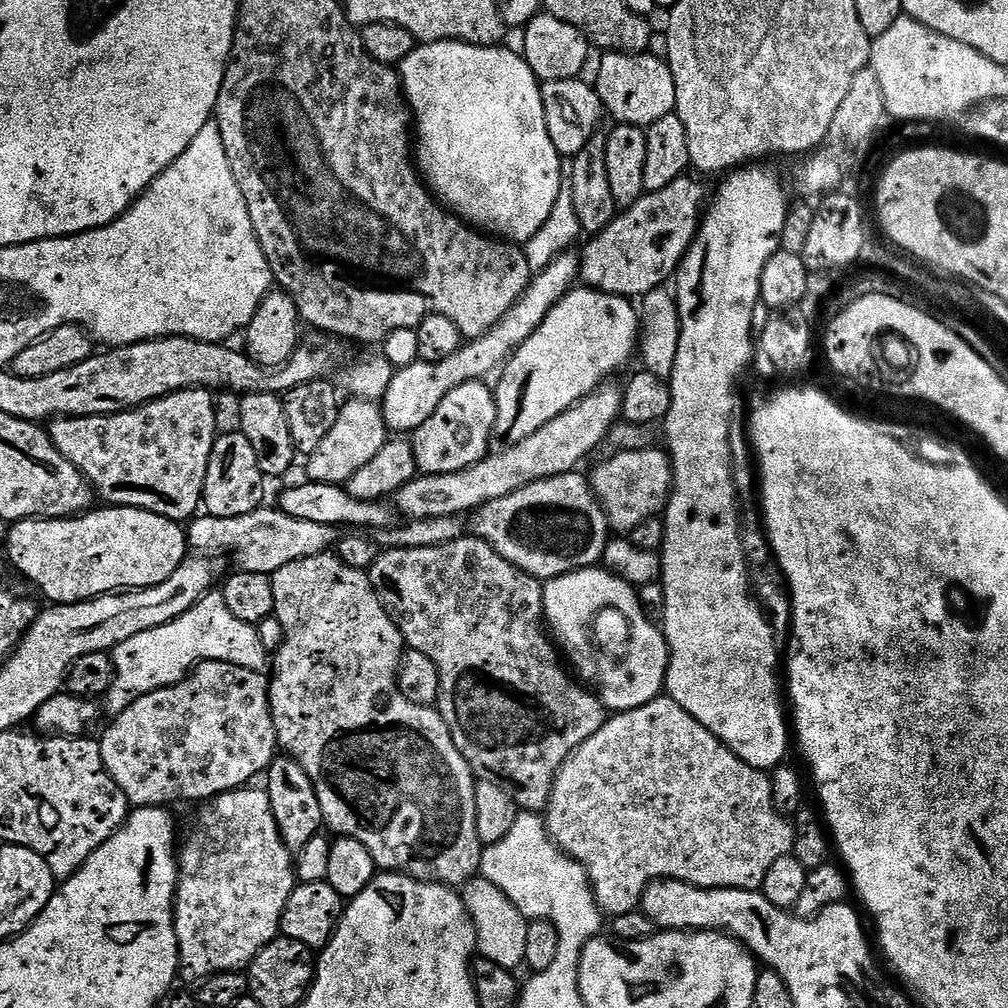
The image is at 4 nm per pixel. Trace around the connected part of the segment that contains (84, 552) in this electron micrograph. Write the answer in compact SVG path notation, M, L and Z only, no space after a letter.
M98 508L63 520L18 520L9 527L6 551L13 566L40 587L48 602L77 604L110 592L158 586L188 559L188 538L177 521L141 508Z

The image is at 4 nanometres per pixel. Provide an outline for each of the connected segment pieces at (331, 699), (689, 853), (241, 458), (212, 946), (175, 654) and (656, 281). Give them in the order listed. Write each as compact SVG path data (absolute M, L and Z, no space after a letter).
M327 550L321 552L319 556L307 556L296 562L290 562L286 566L282 566L282 570L273 572L271 578L272 585L274 586L274 614L278 618L278 622L282 622L282 630L284 631L284 641L280 649L274 653L274 667L271 669L271 672L273 672L268 680L268 701L270 702L270 710L274 718L276 742L287 755L300 763L302 770L306 770L310 782L314 782L314 790L318 794L318 806L322 806L325 825L327 825L329 829L332 827L333 830L336 831L335 835L337 837L349 836L358 842L362 842L362 846L366 846L366 850L370 850L370 858L374 858L377 869L383 870L384 872L398 872L405 876L412 876L416 880L431 880L437 884L446 884L449 886L463 886L467 884L468 881L473 879L480 871L480 853L482 851L482 845L478 838L478 814L476 813L477 777L474 775L470 765L466 762L466 758L458 750L458 746L454 746L454 738L450 734L444 717L440 715L439 711L437 711L435 707L423 708L422 706L414 706L414 702L410 702L400 693L398 677L400 674L400 661L403 660L406 651L404 636L398 630L398 626L390 618L390 614L384 608L384 603L378 598L378 594L370 582L367 571L363 568L346 566L346 562L342 562L339 556Z
M661 694L646 706L629 712L615 713L604 723L602 730L590 738L560 768L552 787L552 803L546 809L548 834L563 852L573 856L588 871L588 879L596 892L596 900L609 917L630 914L641 907L644 892L654 880L681 880L699 888L746 888L756 890L763 885L770 866L778 858L793 855L796 847L796 829L789 817L782 815L772 797L772 778L767 771L750 766L738 758L702 722L698 722L689 712L682 710L672 697Z
M238 430L221 431L216 437L210 462L206 466L203 511L218 518L238 518L242 514L250 514L265 503L264 484L266 478L258 466L254 446L250 446L250 438Z
M245 786L236 788L232 792L223 792L221 796L214 796L199 805L196 817L188 828L188 841L181 843L178 848L178 879L176 882L176 902L172 914L172 921L176 927L178 950L180 951L180 967L182 976L195 982L213 976L215 972L235 972L243 969L261 952L272 940L280 936L280 919L282 910L286 910L286 902L298 883L294 867L293 853L282 842L278 824L274 822L274 810L270 810L270 798L263 787Z
M220 590L208 592L194 606L190 606L186 614L174 618L174 622L166 622L166 626L154 626L154 630L142 630L142 634L126 638L126 642L117 644L110 655L116 673L110 690L103 697L102 708L112 718L122 714L122 710L138 698L154 690L174 686L205 660L226 662L258 673L263 673L270 664L270 654L262 645L256 625L234 618Z
M685 174L662 190L645 192L634 206L614 217L606 230L595 233L579 253L579 279L597 292L629 298L643 298L655 288L665 287L684 261L706 208L703 186L690 177Z

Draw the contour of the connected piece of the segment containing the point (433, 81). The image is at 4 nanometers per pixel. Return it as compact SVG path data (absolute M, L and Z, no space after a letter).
M455 40L424 42L404 59L398 71L406 103L414 117L414 160L424 183L461 220L493 237L503 238L509 242L527 242L534 238L534 234L538 234L538 230L542 230L546 218L550 218L550 210L554 210L554 202L558 202L560 183L566 172L565 169L560 169L562 163L560 151L554 146L554 142L550 142L541 81L537 80L519 51L511 52L504 47Z

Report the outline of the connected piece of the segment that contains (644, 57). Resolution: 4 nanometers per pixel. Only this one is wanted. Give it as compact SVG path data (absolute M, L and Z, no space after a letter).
M605 51L603 53L604 56L600 60L600 69L596 72L596 80L594 79L594 87L596 89L596 93L600 96L600 103L604 106L604 111L610 117L613 116L613 121L619 122L621 124L633 124L634 126L638 126L639 128L647 129L654 122L658 122L658 118L666 118L666 114L670 114L671 112L675 112L676 110L676 83L674 82L674 78L672 77L672 72L668 69L667 63L663 59L660 60L656 56L652 56L653 54L633 54L631 52L610 52Z

